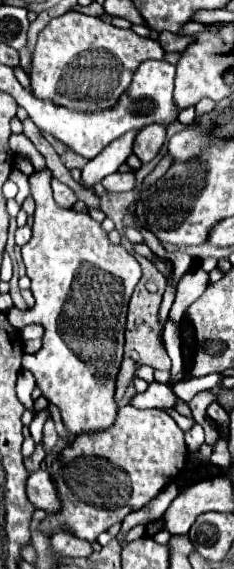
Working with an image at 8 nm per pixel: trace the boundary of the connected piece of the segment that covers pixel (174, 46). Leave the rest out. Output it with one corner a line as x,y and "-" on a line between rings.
163,31
158,36
158,42
166,53
178,52
182,53
189,44
195,40
193,35
181,36
174,35
168,31

